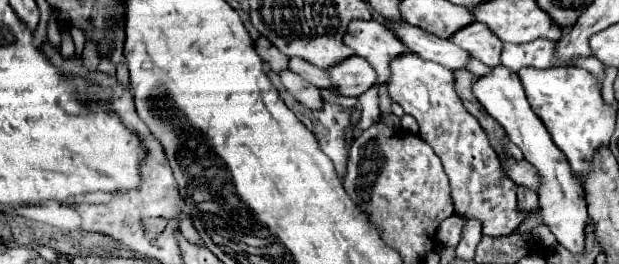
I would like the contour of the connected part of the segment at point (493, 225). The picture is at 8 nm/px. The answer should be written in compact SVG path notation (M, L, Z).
M406 53L390 61L390 79L386 83L390 97L402 105L420 125L420 139L424 139L440 157L450 179L454 207L468 219L480 219L484 235L510 235L526 219L516 209L516 183L502 173L500 159L492 149L488 135L472 117L454 91L454 75L420 55Z

